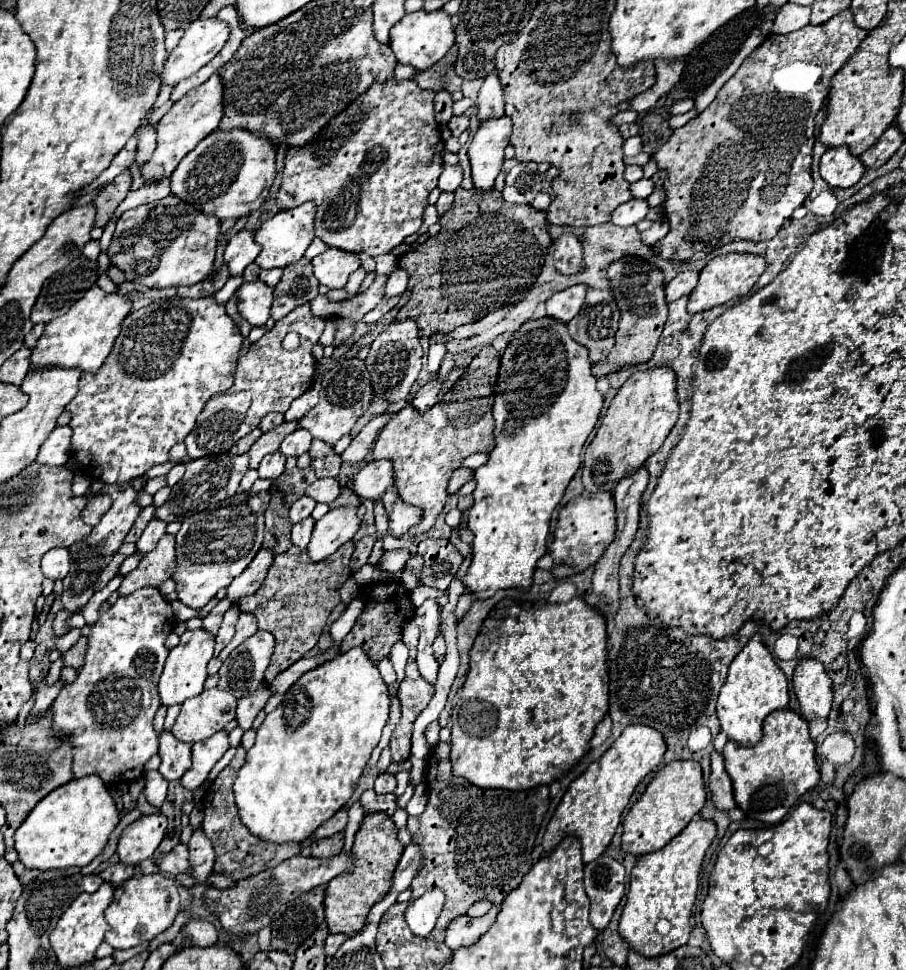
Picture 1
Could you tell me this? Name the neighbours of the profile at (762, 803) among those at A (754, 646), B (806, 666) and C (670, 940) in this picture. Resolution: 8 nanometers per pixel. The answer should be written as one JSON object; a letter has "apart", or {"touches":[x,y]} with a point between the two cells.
{"A":{"touches":[761,730]},"B":{"touches":[804,717]},"C":"apart"}

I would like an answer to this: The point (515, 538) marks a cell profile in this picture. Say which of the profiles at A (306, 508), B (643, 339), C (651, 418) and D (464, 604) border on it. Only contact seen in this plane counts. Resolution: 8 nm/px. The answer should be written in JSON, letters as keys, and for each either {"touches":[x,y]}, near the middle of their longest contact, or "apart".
{"A":"apart","B":{"touches":[592,372]},"C":{"touches":[581,460]},"D":{"touches":[471,593]}}

